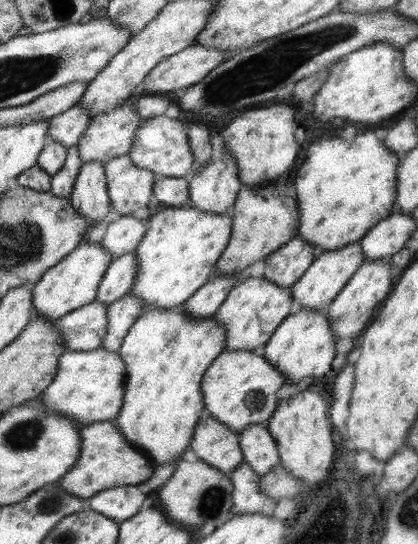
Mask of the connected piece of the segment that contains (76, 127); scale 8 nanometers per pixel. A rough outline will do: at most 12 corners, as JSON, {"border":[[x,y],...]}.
{"border":[[82,100],[49,120],[48,136],[77,146],[91,121]]}

